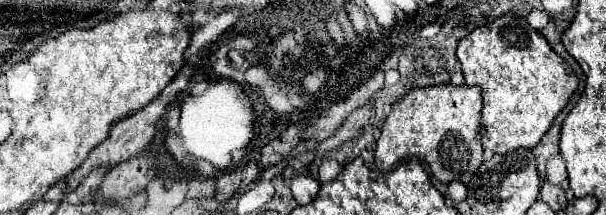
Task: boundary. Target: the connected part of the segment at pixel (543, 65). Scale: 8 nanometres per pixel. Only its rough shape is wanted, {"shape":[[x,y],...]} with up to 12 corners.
{"shape":[[523,18],[457,46],[481,142],[533,148],[579,78]]}

